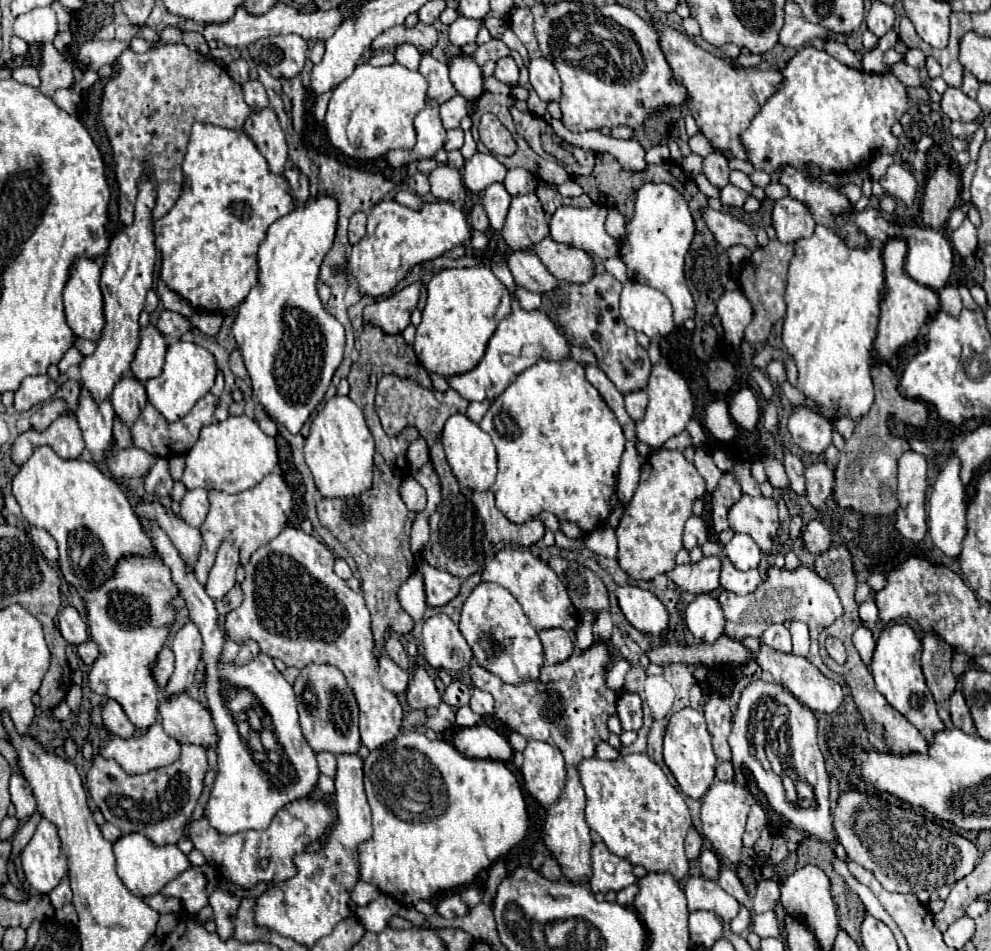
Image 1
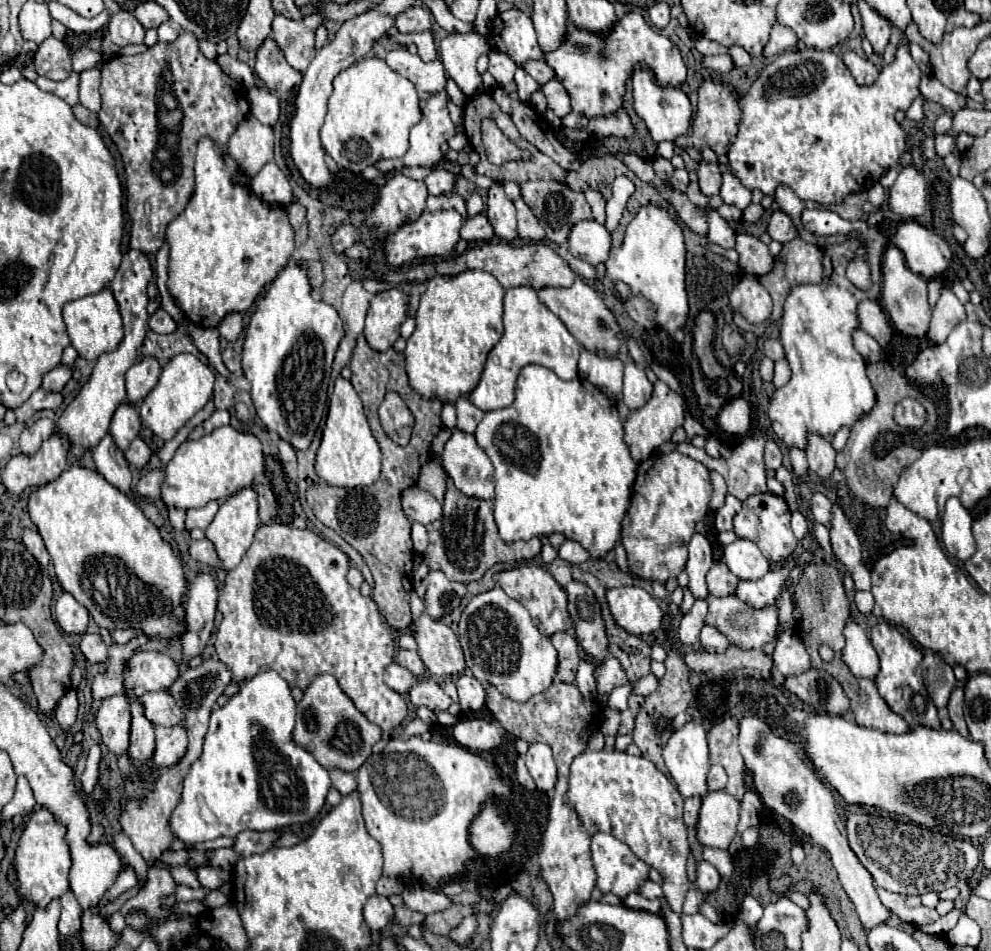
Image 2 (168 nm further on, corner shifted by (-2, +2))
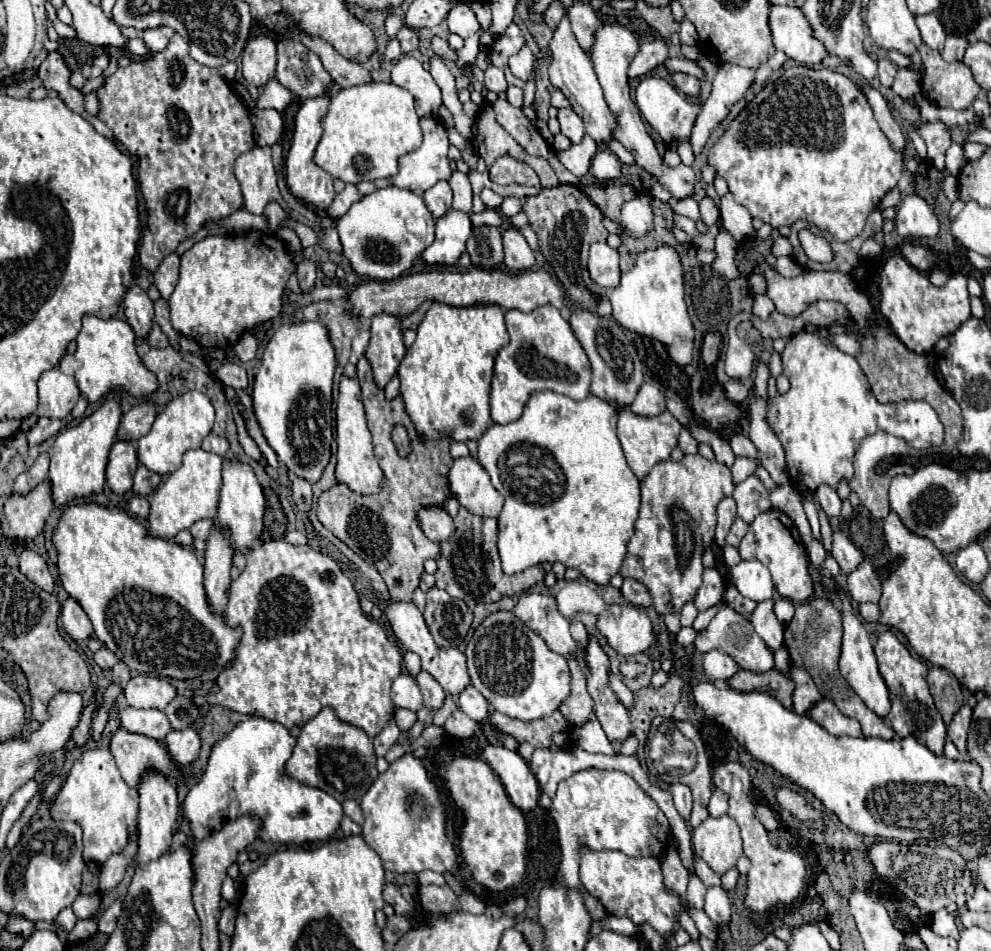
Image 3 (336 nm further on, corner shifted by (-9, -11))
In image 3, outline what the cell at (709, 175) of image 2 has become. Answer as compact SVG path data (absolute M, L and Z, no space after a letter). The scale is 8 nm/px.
M706 196L702 202L700 202L700 218L706 226L714 226L718 224L718 216L720 216L720 210L714 206L714 202Z

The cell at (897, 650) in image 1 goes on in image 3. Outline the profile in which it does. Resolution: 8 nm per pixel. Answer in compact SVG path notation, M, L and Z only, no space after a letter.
M890 630L882 632L876 638L874 654L876 654L876 660L878 660L880 676L884 678L886 686L888 686L890 702L892 702L892 710L886 716L886 722L894 728L894 732L900 738L914 736L916 740L920 740L920 744L924 744L926 748L936 752L936 756L940 756L942 748L944 748L944 742L946 742L946 728L944 728L940 712L934 706L928 684L926 684L928 668L918 658L914 658L910 654L910 650Z

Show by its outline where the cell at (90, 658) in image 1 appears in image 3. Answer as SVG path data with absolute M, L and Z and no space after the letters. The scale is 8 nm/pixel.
M102 646L98 652L94 652L94 662L96 662L100 668L112 668L112 666L118 662L118 658L116 658L106 646Z

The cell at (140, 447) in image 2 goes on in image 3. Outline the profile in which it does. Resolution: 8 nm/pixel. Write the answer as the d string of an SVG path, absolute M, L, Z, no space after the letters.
M140 464L138 470L136 470L136 474L134 474L134 486L132 486L132 490L134 490L136 494L140 494L140 496L148 496L148 494L152 494L152 492L158 488L160 480L162 480L160 474L150 472L150 470L146 470L146 468Z

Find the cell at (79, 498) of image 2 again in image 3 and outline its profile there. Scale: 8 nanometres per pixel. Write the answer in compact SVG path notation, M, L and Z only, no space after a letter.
M92 502L70 504L54 530L52 542L58 550L58 570L64 590L84 608L96 638L130 670L160 678L192 680L200 678L206 670L214 670L214 666L226 668L234 662L242 628L228 626L224 614L212 612L204 592L204 568L190 548L172 540L150 538L146 536L146 526L128 512Z

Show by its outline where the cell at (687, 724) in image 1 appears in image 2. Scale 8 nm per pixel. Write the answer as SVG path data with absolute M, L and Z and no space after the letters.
M689 719L679 727L673 727L667 741L663 743L663 759L665 765L677 783L677 789L683 797L705 797L707 795L707 773L711 767L709 751L707 751L707 739L705 739L705 727L701 721Z

